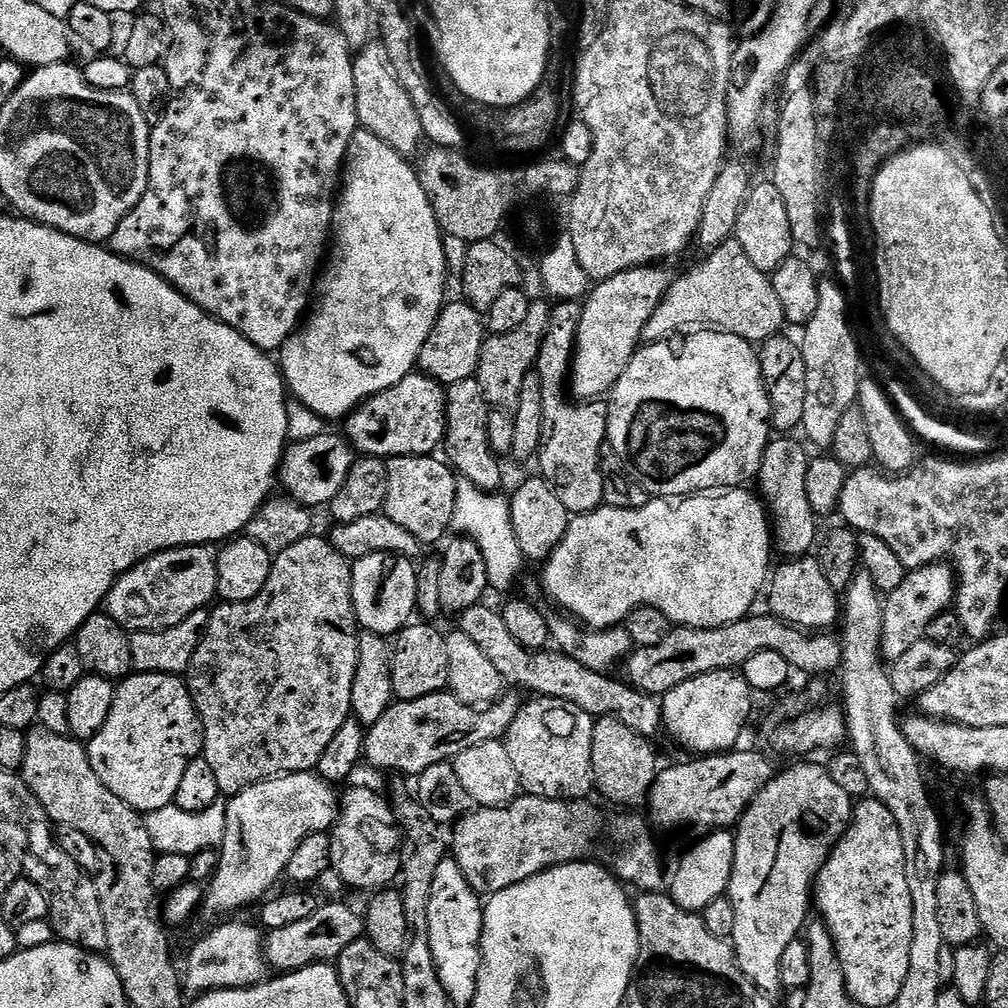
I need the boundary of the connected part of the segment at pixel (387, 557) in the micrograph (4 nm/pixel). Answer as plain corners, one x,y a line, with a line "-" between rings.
390,552
370,554
353,563
352,597
356,623
363,631
392,638
413,619
418,590
417,571
417,565
411,559
397,558

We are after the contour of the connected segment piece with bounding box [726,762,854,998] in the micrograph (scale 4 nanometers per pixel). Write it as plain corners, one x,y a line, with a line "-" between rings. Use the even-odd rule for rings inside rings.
796,762
793,768
777,771
775,778
764,789
752,799
752,805
749,806
744,817
735,829
736,837
736,853
734,854
734,866
732,867
732,877
730,878
730,886
726,893
730,902
734,902
734,934
730,937
730,943
736,954
738,966
746,974
746,978
750,978
750,982
759,992
765,992
773,998
781,995
782,989
780,979
782,978
782,970
780,963
782,962
782,954
786,951
786,946
790,946
792,940
797,939
801,935
802,929
805,927
806,921
809,919
810,901
814,896
814,885
816,883
816,875
822,870
822,866
828,860
828,855
836,849
836,844
843,838
844,833
848,830
848,825
852,822
852,814
854,811
853,797
846,794
846,790
841,790
834,782
834,778
830,778
827,767
821,764
808,764
812,762

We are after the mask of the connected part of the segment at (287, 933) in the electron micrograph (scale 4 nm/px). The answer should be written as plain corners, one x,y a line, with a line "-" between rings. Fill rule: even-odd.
321,903
302,922
282,926
282,930
271,930
263,937
264,959
267,967
277,973
297,972
311,964
326,964
340,959
342,950
350,942
364,936
364,918
359,911
355,912
348,904

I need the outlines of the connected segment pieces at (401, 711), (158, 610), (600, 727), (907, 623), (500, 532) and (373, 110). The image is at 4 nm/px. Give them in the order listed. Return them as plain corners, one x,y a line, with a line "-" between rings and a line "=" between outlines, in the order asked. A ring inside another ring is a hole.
448,690
426,694
426,698
396,700
388,707
386,714
378,718
376,725
367,729
364,737
364,760
372,768
381,768
384,772
405,772
409,778
415,778
429,766
455,760
458,754
462,754
462,750
470,750
470,746
478,746
482,742
491,740
503,741
505,734
508,733
510,722
514,722
521,707
522,700
508,694
501,695
493,704
472,707
459,701
=
192,544
188,548
159,552
141,564
135,564
118,578
110,590
106,601
107,615
128,629
129,633
160,632
163,628
178,626
178,622
190,618
190,614
207,609
213,603
216,596
217,555
215,547
=
602,716
594,726
592,743
592,779
597,793
601,792
612,804
636,806
649,799
652,784
656,780
658,763
656,752
652,749
653,741
646,736
639,736
630,726
618,722
612,716
=
937,562
927,564
925,568
911,569
902,586
883,597
881,657
888,662
902,658
902,654
906,654
914,642
925,639
930,624
949,611
953,604
954,572
947,563
=
463,478
457,479
456,493
454,494
454,518
452,519
451,531
453,533
469,536
476,540
482,549
482,558
486,558
486,574
489,589
495,592
508,592
512,583
524,572
526,557
522,554
522,546
518,546
518,534
514,534
514,522
510,518
510,500
507,495
499,496
496,490
480,488
474,482
=
382,42
366,46
362,51
355,53
352,65
354,66
354,90
356,91
360,128
382,138
382,142
386,142
386,146
393,148
399,156
419,157
422,152
420,144
425,143
422,122
418,122
418,110
414,110
414,102
410,102
410,94
402,90
402,82
398,82
398,78
392,73
392,63
390,54
386,54
386,46

